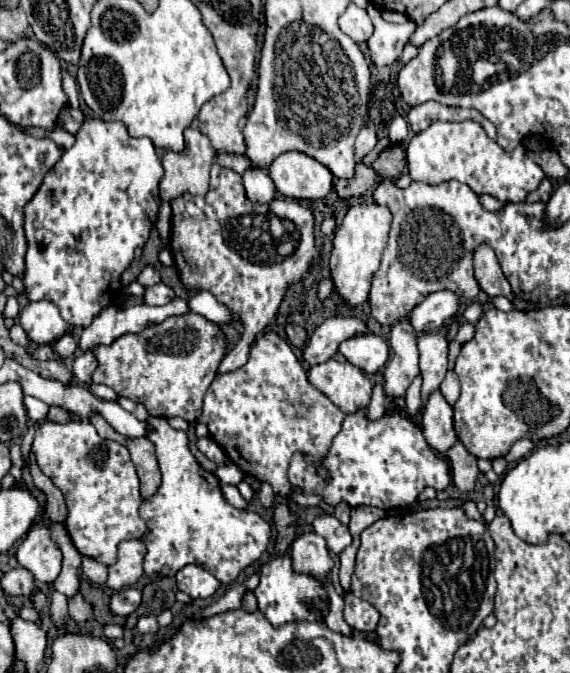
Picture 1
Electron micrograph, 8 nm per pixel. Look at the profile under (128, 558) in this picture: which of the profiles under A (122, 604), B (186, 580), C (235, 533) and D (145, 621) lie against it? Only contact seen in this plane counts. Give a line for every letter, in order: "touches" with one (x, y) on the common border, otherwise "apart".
A: touches (121, 589)
B: apart
C: touches (143, 557)
D: apart

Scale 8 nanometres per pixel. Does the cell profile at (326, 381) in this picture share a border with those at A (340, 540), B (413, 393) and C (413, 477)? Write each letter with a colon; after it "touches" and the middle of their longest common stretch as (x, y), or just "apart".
A: apart
B: apart
C: touches (356, 412)

